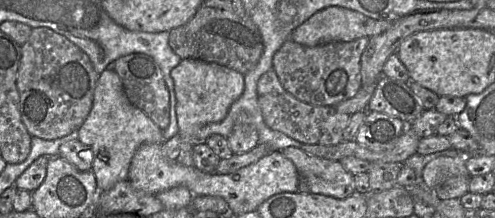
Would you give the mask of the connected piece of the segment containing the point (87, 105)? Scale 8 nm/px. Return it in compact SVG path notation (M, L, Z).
M48 27L33 28L29 39L21 46L21 58L16 86L20 96L20 115L32 137L55 140L77 131L88 117L99 79L89 56L65 36Z

